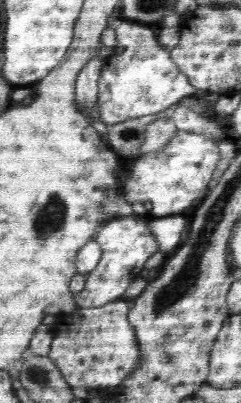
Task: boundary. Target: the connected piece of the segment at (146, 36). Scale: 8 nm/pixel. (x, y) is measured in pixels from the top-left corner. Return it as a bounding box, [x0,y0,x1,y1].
[98,20,206,125]

